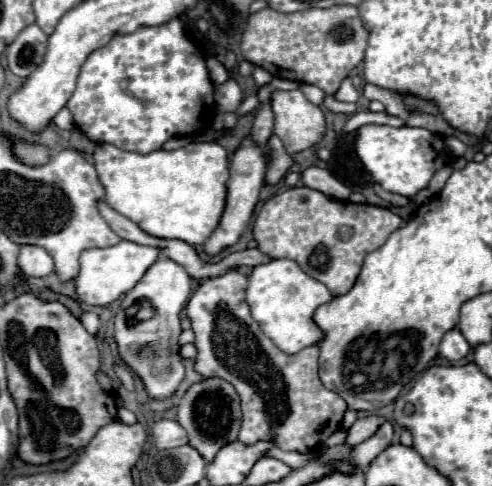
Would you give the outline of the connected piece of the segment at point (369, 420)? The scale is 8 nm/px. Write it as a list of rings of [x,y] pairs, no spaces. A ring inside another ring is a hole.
[[[375,414],[357,418],[357,422],[351,426],[351,430],[347,434],[347,444],[349,446],[357,446],[357,444],[365,442],[367,438],[371,438],[379,430],[379,426],[383,422],[385,422],[385,418],[383,416],[375,416]]]

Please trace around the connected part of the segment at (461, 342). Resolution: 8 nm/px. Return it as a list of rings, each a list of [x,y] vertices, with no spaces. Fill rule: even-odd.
[[[453,328],[451,332],[447,332],[447,334],[443,336],[437,354],[439,354],[441,358],[445,358],[445,360],[461,360],[461,358],[467,356],[469,348],[471,348],[471,346],[469,346],[469,342],[463,338],[463,334],[461,334],[457,328]]]

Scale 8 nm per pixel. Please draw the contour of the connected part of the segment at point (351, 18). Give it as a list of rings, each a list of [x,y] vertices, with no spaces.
[[[355,6],[309,8],[303,12],[271,12],[263,8],[249,16],[247,30],[241,38],[243,58],[265,68],[273,76],[315,84],[325,94],[335,94],[341,80],[363,60],[367,46],[367,30],[363,28]]]

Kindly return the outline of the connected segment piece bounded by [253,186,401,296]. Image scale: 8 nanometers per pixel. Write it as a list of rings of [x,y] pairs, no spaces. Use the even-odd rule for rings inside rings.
[[[299,186],[263,204],[255,220],[253,238],[259,242],[261,252],[267,252],[271,258],[295,260],[305,274],[323,282],[333,296],[341,296],[353,288],[363,258],[383,246],[399,224],[401,218],[389,208],[337,202],[317,190]]]

